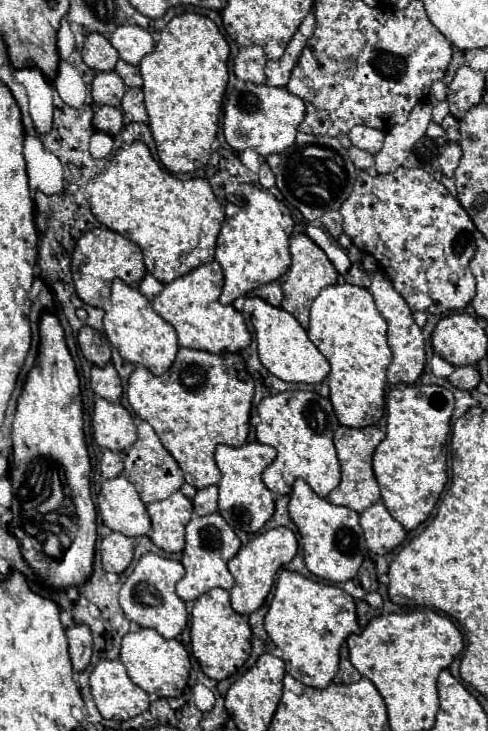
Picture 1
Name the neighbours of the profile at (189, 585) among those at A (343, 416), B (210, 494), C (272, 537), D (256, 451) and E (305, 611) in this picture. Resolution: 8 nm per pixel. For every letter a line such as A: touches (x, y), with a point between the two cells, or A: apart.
A: apart
B: touches (206, 515)
C: touches (228, 568)
D: touches (227, 522)
E: apart

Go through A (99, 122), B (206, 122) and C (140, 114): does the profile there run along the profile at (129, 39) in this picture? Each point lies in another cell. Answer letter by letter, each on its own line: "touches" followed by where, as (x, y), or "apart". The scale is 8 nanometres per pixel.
A: apart
B: touches (143, 57)
C: apart

